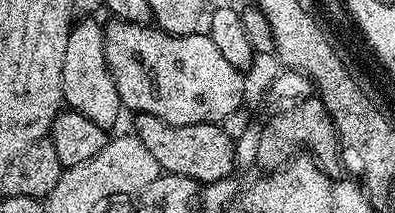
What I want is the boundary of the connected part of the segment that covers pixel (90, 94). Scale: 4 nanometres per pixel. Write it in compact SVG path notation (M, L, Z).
M82 17L70 28L68 53L64 55L62 97L69 110L79 111L88 117L88 121L96 121L96 125L110 129L124 115L124 108L110 66L106 63L106 33L98 21L94 17Z

